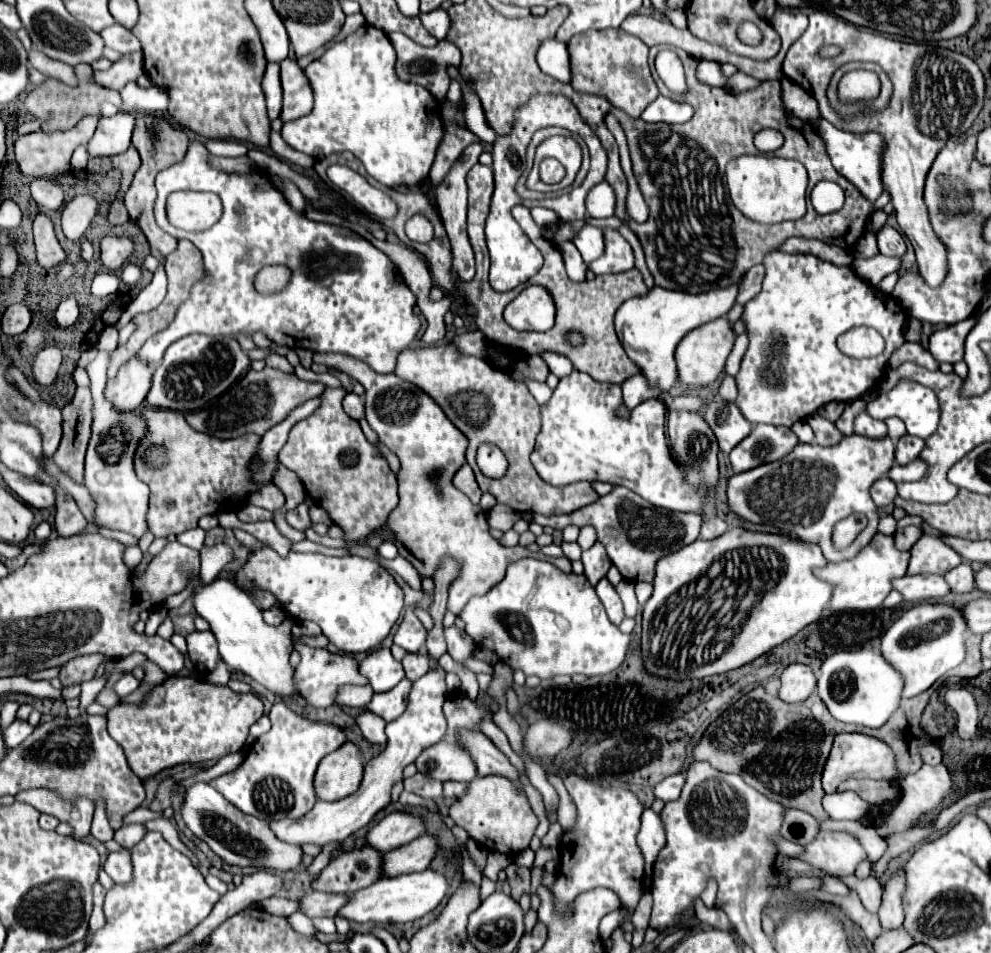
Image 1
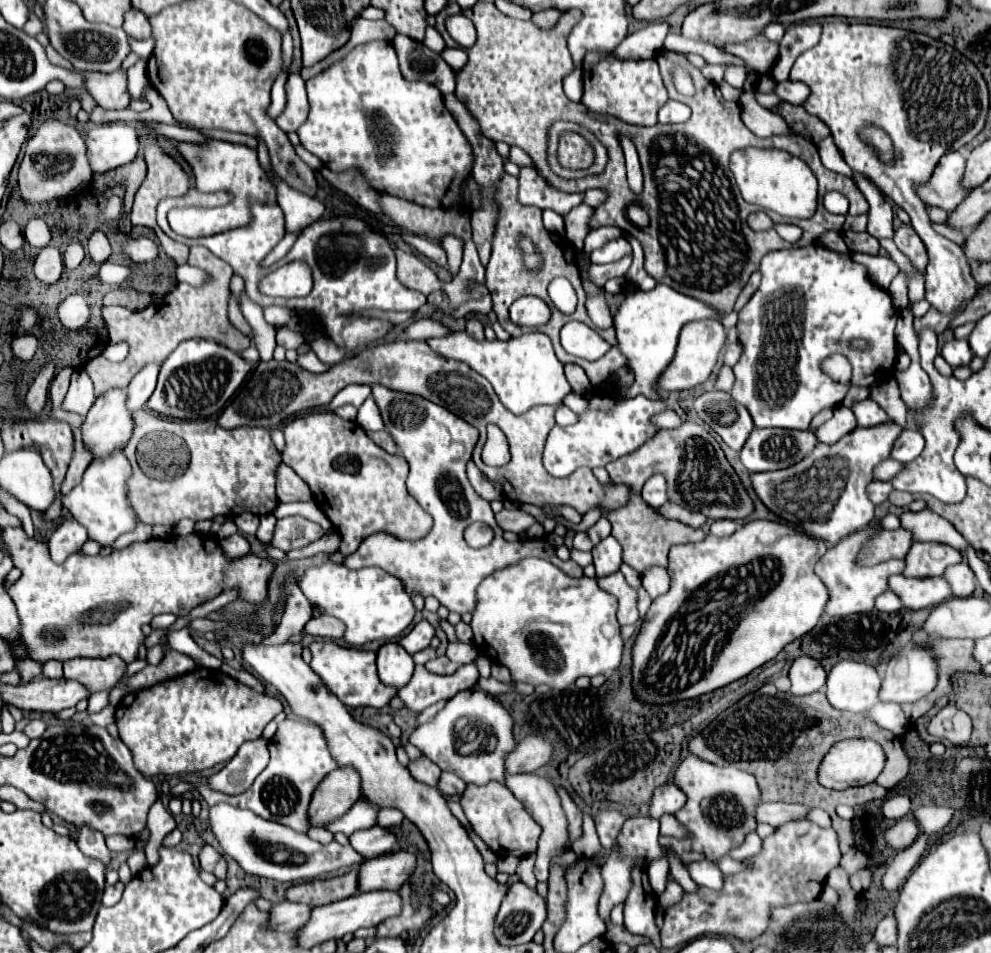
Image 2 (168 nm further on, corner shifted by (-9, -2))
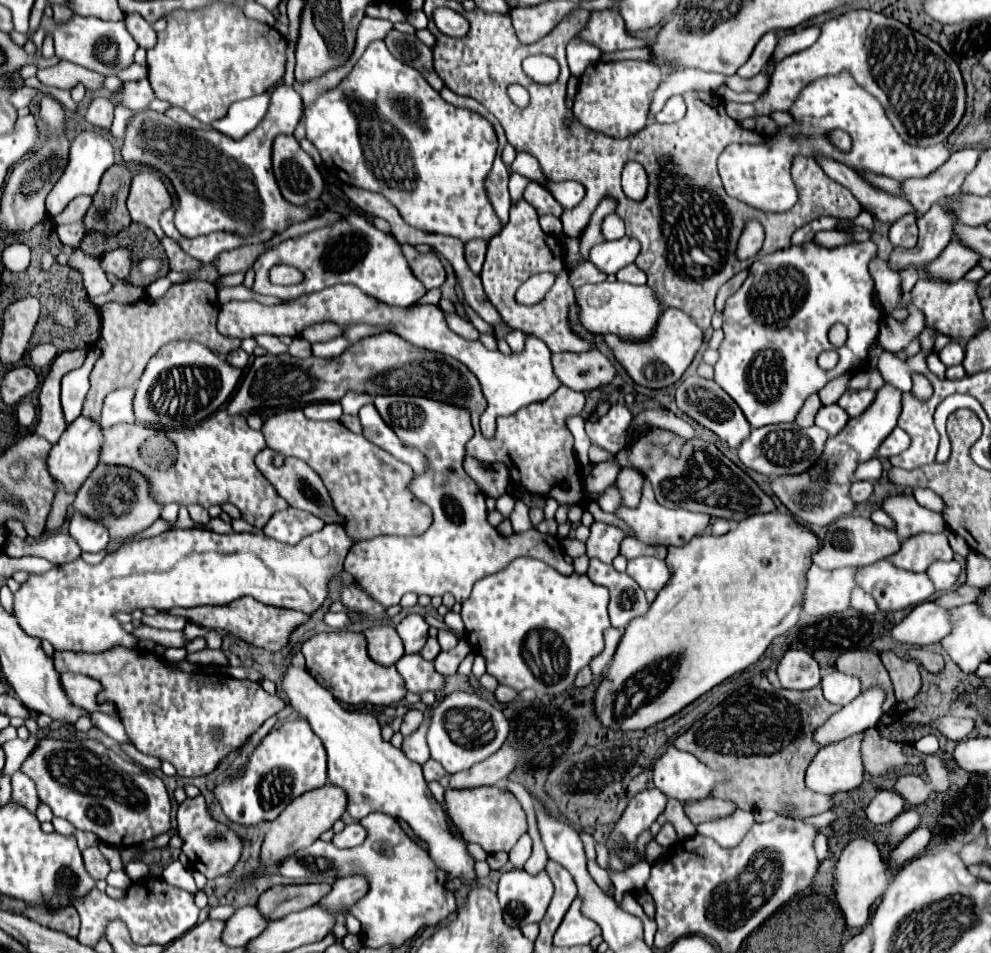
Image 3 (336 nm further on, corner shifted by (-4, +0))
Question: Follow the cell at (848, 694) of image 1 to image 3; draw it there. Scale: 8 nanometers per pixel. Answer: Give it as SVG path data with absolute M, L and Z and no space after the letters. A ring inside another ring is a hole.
M833 670L833 672L825 674L823 680L821 680L821 688L823 688L825 698L831 704L839 704L839 706L849 704L853 698L857 698L861 694L859 678L843 674L839 670Z

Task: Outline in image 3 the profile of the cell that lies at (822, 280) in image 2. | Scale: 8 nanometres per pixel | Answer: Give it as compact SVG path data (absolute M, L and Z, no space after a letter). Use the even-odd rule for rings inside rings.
M873 240L843 244L837 248L821 248L813 242L807 242L803 246L791 246L767 256L759 256L751 264L747 280L733 296L727 298L723 308L725 338L719 346L719 360L713 366L713 380L739 404L753 428L793 422L809 394L819 392L835 376L855 372L867 364L869 346L877 342L879 324L883 320L873 302L873 280L867 270L875 256L877 246ZM837 322L843 322L849 328L849 338L841 348L835 348L827 340L829 328ZM815 350L835 350L839 354L839 364L833 370L821 370L815 362Z

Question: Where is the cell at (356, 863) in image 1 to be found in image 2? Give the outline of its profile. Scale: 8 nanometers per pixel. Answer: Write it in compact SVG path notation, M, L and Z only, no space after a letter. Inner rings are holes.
M356 866L350 872L334 876L334 878L296 884L296 886L288 888L286 898L290 902L304 902L304 904L312 904L312 906L324 906L324 904L332 904L336 900L344 900L356 892L358 872L360 872L360 868Z

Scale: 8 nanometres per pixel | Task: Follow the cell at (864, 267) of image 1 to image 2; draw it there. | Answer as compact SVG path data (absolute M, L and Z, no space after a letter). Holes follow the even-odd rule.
M858 252L858 254L852 254L852 260L866 266L870 280L880 288L888 288L894 276L898 274L898 266L888 256L868 256Z

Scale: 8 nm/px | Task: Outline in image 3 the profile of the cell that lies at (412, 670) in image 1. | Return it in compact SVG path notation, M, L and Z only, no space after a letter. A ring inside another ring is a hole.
M459 640L459 644L453 650L447 652L439 652L439 656L435 658L435 670L439 674L455 674L457 666L461 664L461 660L471 652L471 646L467 640Z

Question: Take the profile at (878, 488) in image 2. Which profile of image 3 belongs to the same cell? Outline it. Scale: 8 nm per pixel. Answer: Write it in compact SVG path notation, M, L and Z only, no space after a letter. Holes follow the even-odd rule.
M853 482L851 484L851 500L855 502L865 502L873 492L873 484L871 482Z

